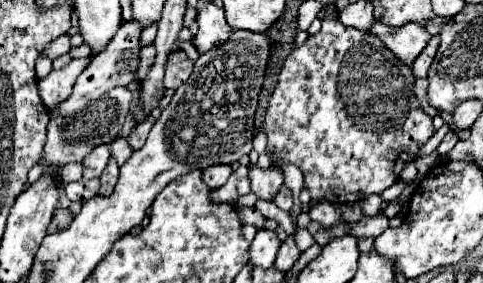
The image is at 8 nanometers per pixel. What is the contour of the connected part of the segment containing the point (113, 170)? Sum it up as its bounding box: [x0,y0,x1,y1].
[99,158,119,196]

